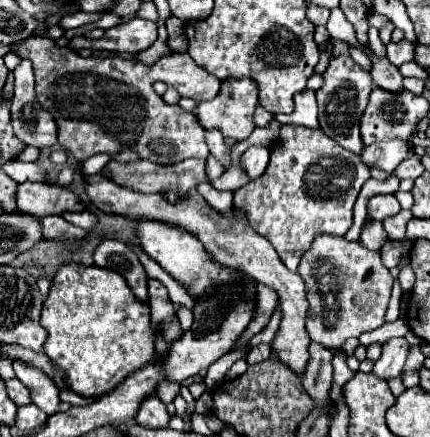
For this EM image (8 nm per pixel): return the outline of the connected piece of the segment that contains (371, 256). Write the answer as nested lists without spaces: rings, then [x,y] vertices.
[[[323,234],[313,242],[313,250],[301,260],[299,274],[307,288],[307,332],[313,342],[335,348],[347,338],[359,338],[363,332],[385,324],[393,278],[383,266],[379,252],[371,252],[359,242]]]

